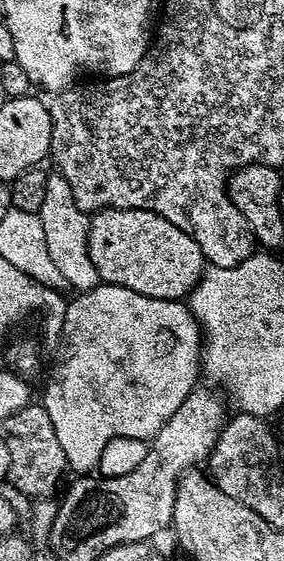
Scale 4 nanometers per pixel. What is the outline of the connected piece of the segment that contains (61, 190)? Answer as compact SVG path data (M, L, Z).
M54 170L47 175L46 189L44 190L44 206L37 212L41 225L44 228L45 241L48 242L49 256L52 261L68 278L71 289L86 292L100 283L96 274L96 266L92 266L92 258L88 254L88 230L90 222L87 213L76 206L72 198L72 190L68 182Z

